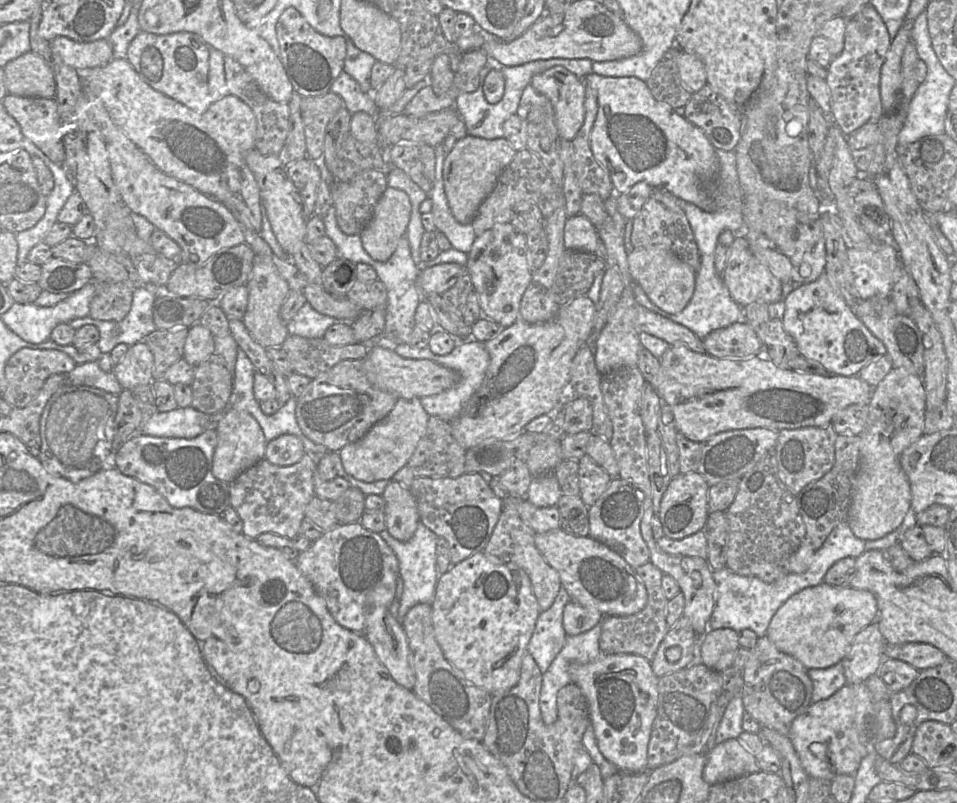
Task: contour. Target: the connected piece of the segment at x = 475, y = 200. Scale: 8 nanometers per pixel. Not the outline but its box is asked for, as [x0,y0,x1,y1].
[443,136,516,224]

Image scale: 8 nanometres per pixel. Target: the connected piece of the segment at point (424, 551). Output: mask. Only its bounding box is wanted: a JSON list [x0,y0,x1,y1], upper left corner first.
[380,523,440,622]

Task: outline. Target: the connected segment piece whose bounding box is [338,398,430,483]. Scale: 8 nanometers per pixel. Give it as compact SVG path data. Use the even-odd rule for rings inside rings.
M398 398L393 409L383 420L374 425L361 439L346 445L338 452L346 474L356 480L370 483L392 480L400 469L407 466L426 432L430 418L420 399Z

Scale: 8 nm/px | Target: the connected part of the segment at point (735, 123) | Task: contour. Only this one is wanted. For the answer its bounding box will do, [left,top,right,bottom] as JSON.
[674,86,740,151]

